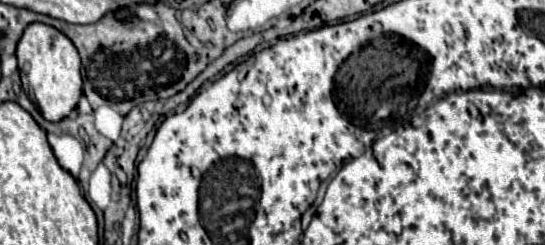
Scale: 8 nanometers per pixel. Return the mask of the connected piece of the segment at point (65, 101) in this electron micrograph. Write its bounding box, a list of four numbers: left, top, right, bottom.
[16,23,82,121]

